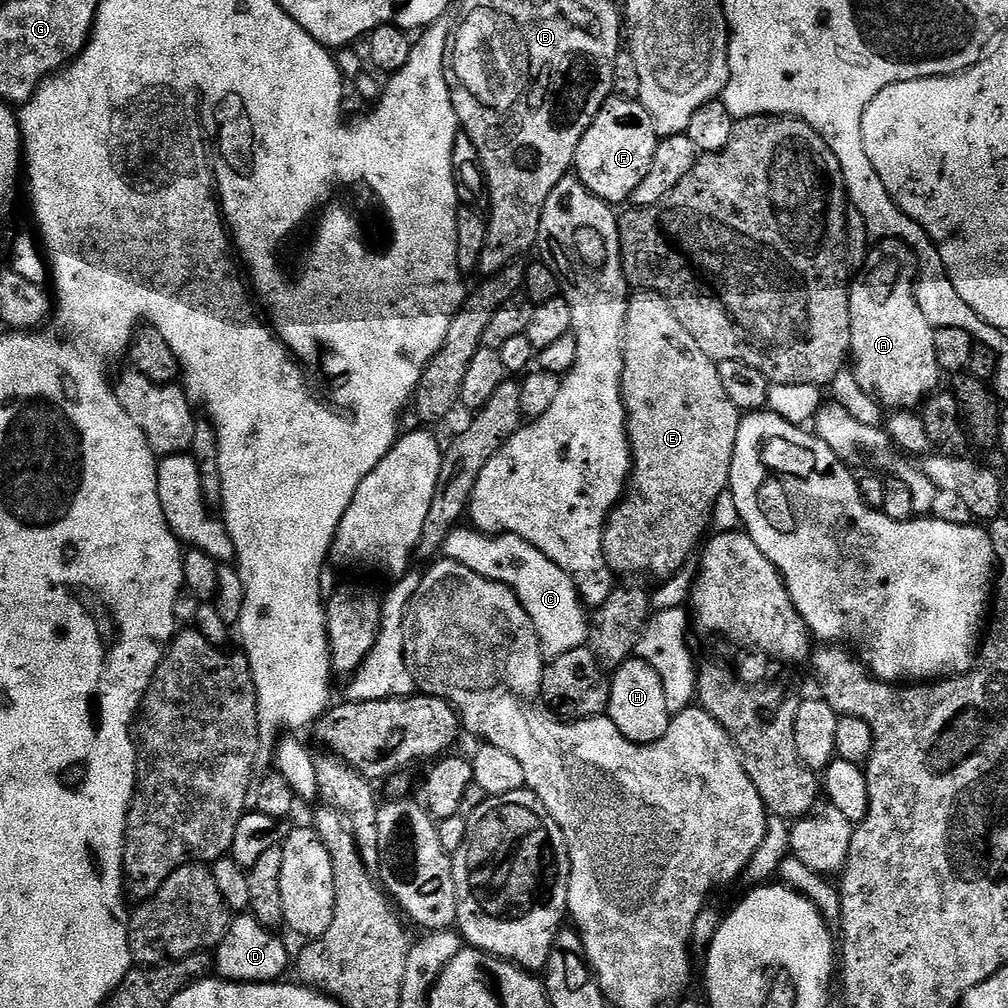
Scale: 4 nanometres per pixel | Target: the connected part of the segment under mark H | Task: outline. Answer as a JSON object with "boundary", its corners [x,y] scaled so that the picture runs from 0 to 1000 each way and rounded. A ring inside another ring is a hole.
{"boundary":[[[628,653],[606,668],[605,678],[607,684],[601,709],[617,729],[630,738],[648,738],[656,734],[663,723],[665,707],[661,704],[657,673],[653,673],[650,665],[640,655]]]}

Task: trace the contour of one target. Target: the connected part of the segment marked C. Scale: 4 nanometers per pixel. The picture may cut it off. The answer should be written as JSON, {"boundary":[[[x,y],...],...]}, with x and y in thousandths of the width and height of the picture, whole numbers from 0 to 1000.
{"boundary":[[[453,522],[442,534],[438,548],[443,555],[466,562],[470,569],[498,577],[510,588],[530,617],[539,650],[551,653],[584,638],[585,611],[569,577],[526,538],[513,532],[486,532],[467,522]]]}

